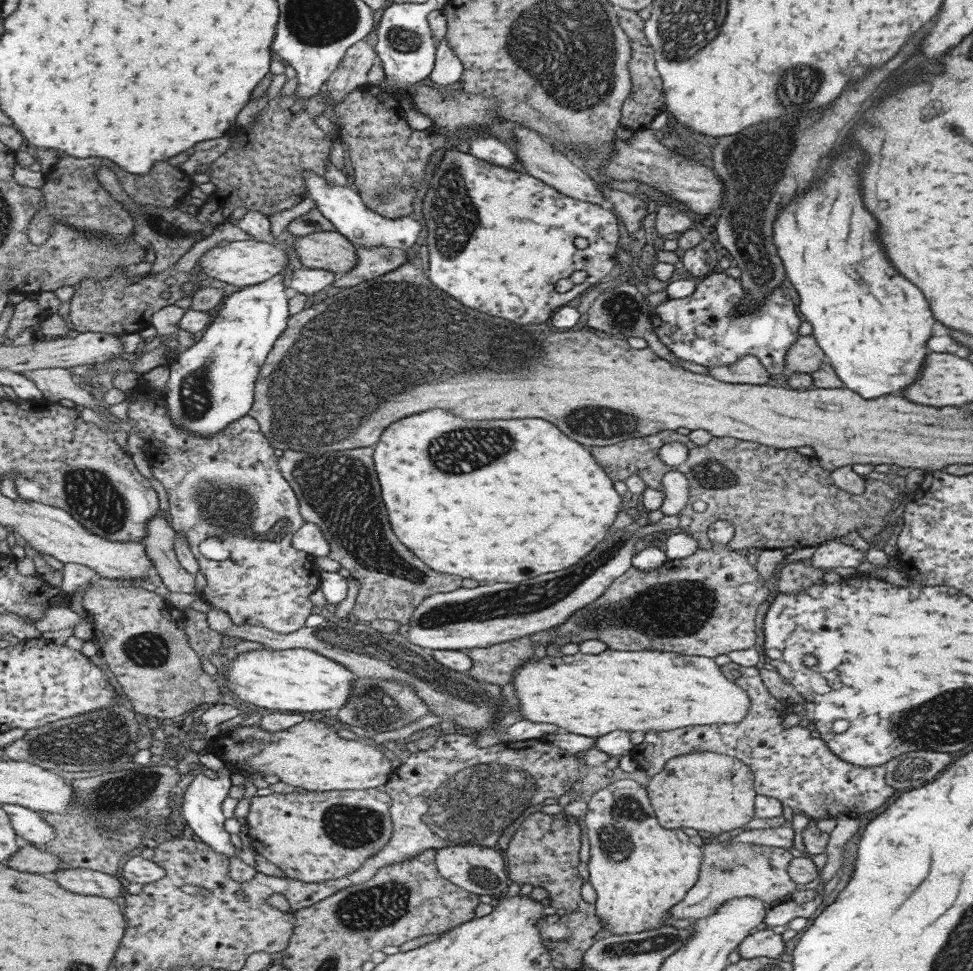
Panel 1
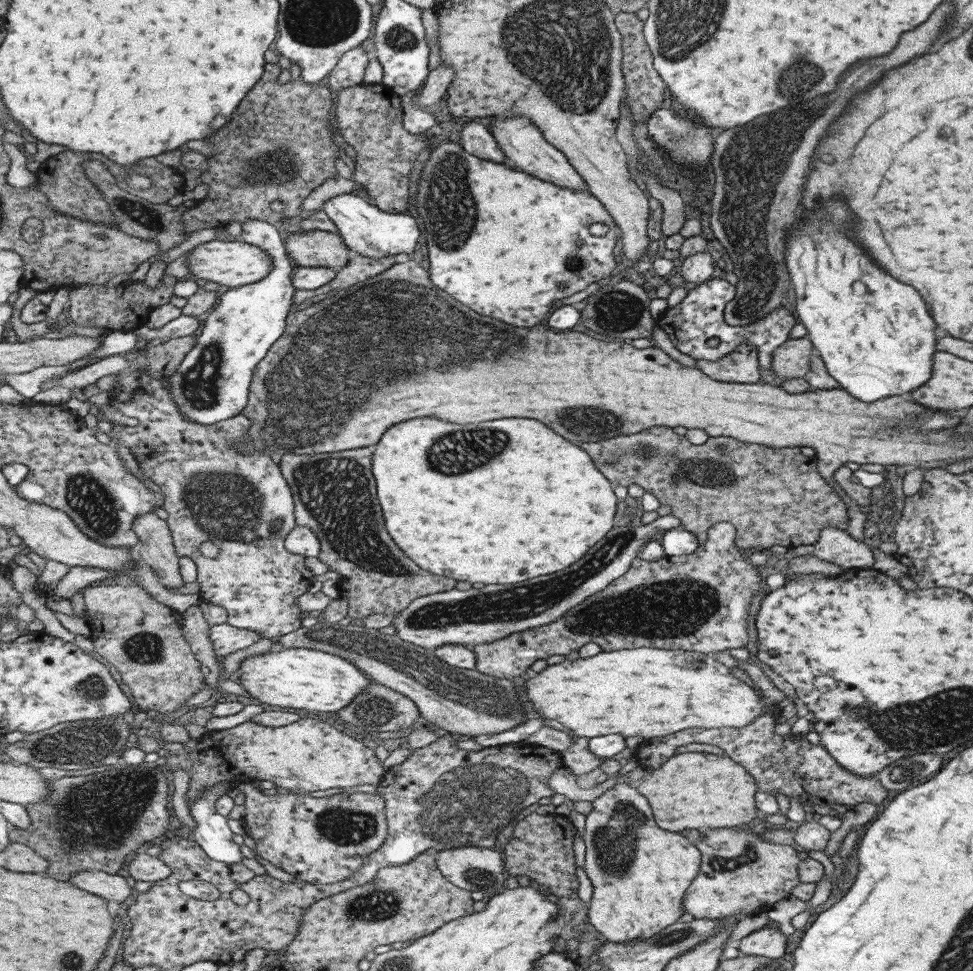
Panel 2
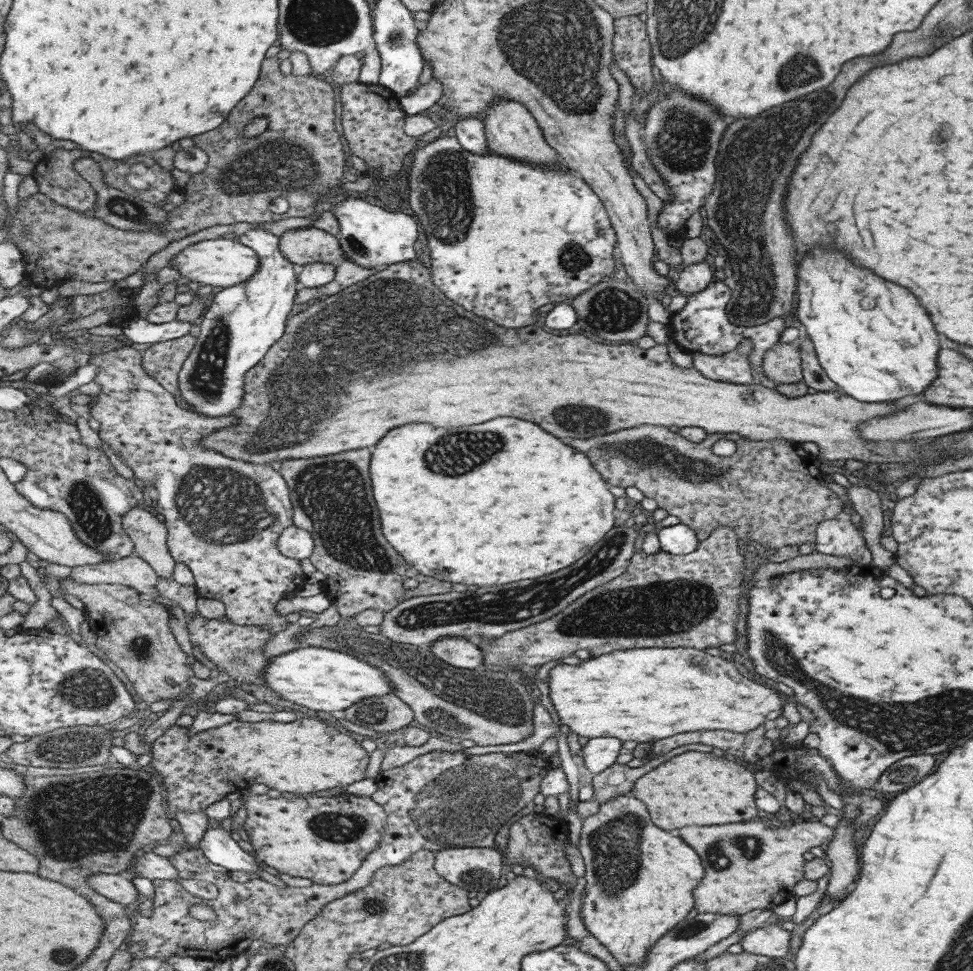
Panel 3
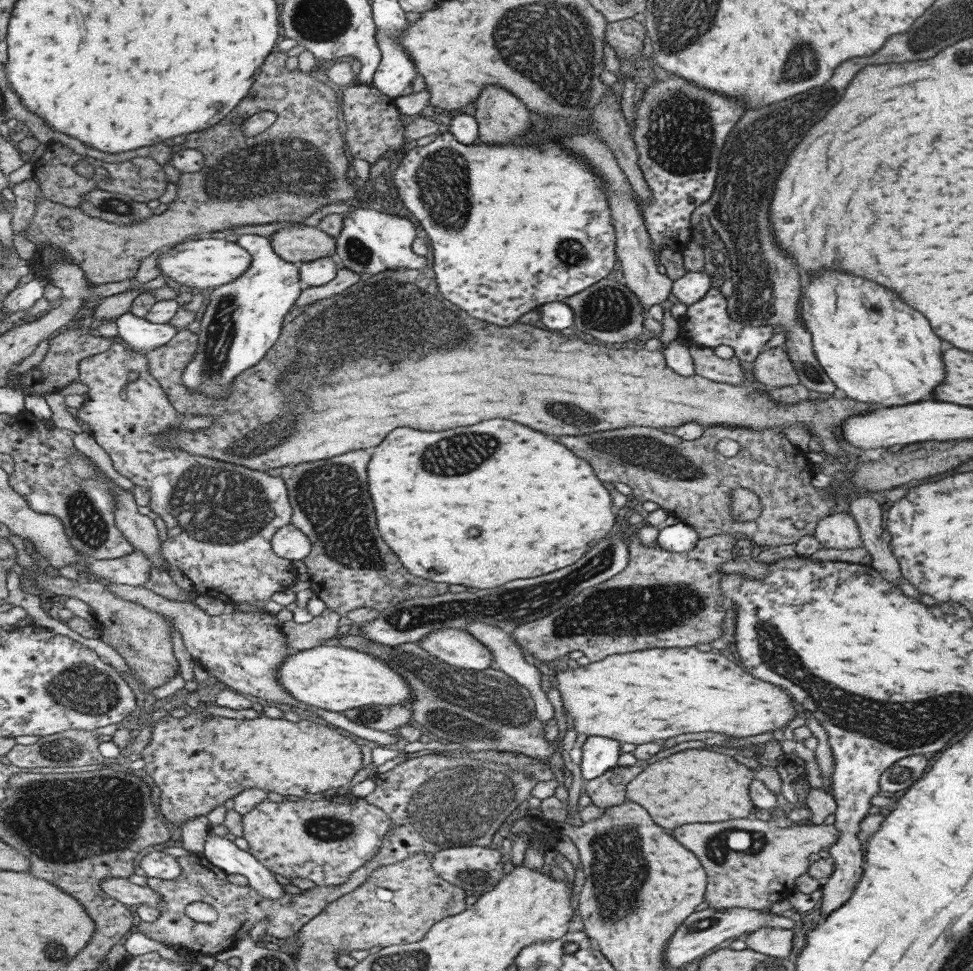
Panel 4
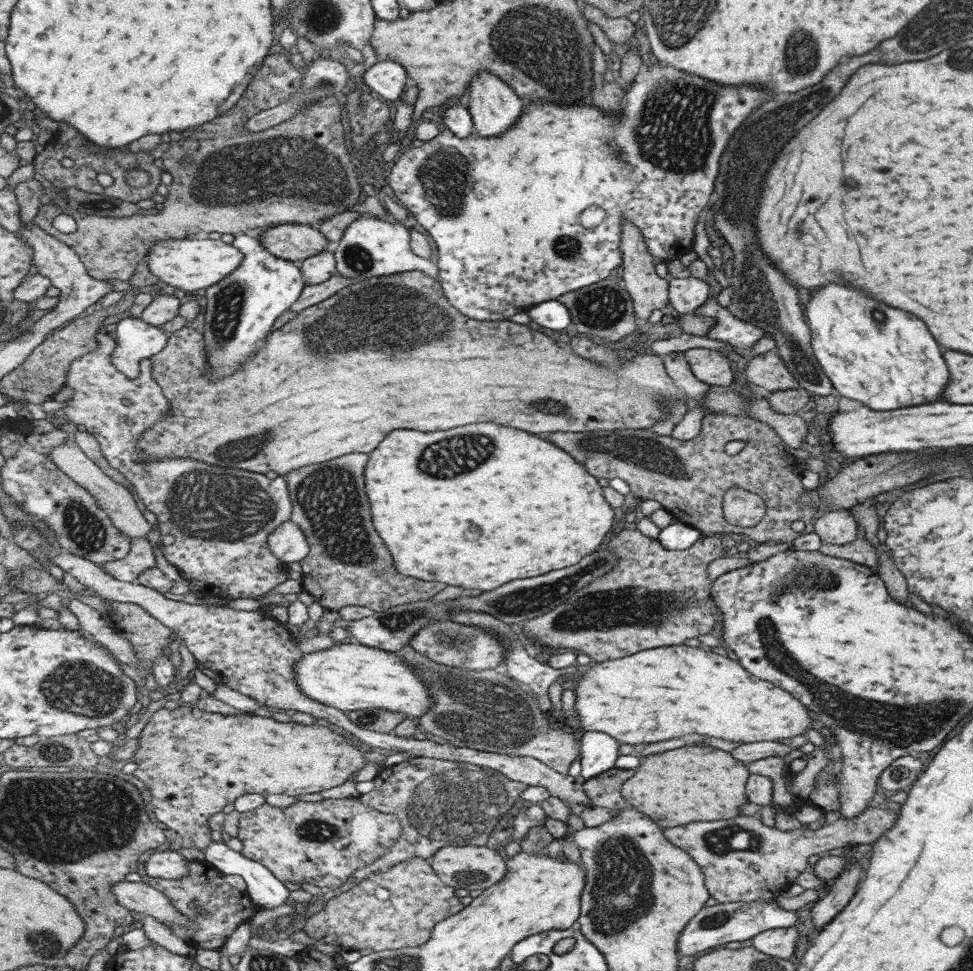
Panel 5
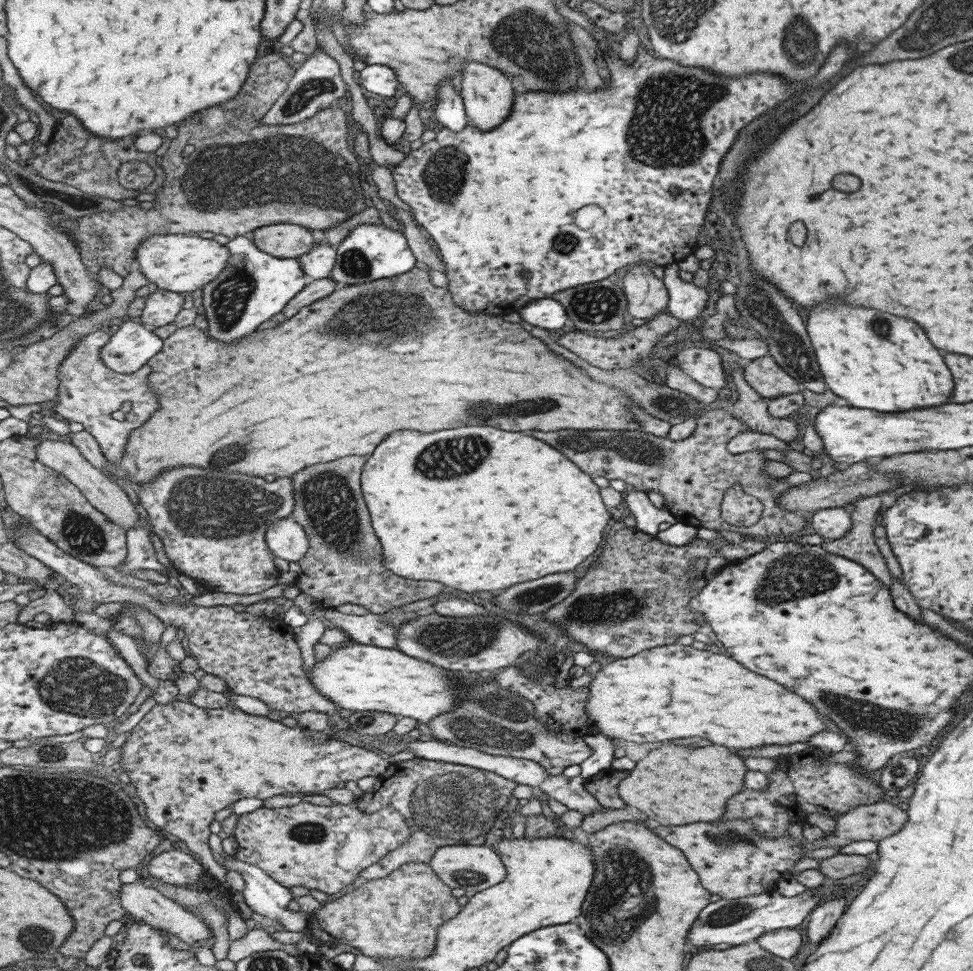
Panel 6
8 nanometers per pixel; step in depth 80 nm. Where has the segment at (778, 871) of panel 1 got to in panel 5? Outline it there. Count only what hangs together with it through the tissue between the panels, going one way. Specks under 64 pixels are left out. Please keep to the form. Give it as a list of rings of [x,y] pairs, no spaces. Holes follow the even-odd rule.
[[[865,808],[863,812],[850,819],[837,819],[832,823],[825,823],[820,828],[806,829],[802,826],[789,831],[781,831],[775,827],[765,826],[754,816],[734,816],[731,820],[717,820],[717,822],[693,822],[693,824],[677,825],[673,828],[662,829],[663,836],[677,848],[687,852],[691,860],[697,864],[703,875],[708,895],[718,903],[759,901],[766,903],[775,899],[783,890],[785,884],[795,882],[800,874],[808,867],[807,858],[824,853],[826,850],[841,848],[846,844],[871,844],[884,832],[892,827],[896,820],[895,812],[882,808]]]

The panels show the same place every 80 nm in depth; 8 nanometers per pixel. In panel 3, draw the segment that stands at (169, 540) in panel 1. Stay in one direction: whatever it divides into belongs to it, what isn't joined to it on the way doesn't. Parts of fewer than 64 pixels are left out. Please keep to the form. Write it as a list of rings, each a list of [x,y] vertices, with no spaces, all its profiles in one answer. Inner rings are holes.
[[[133,507],[124,516],[125,531],[133,538],[135,553],[146,560],[159,577],[172,579],[176,560],[169,550],[169,528],[157,520],[153,508]]]

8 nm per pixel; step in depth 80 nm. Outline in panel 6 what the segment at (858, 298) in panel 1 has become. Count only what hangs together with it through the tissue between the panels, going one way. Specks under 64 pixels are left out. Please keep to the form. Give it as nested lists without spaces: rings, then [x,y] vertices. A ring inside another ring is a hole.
[[[825,302],[823,306],[809,312],[805,326],[826,390],[846,400],[849,407],[897,412],[949,402],[949,394],[953,388],[951,374],[945,368],[937,348],[929,344],[921,328],[911,320],[897,318],[885,312],[873,312],[869,308],[853,308],[847,304],[831,306]]]

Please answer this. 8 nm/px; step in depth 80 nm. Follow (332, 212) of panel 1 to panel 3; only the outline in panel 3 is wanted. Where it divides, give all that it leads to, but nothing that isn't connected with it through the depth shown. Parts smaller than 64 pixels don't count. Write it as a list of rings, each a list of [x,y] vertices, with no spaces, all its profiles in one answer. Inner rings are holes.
[[[351,195],[334,200],[331,210],[338,216],[340,222],[338,236],[340,237],[341,247],[345,250],[347,260],[367,269],[380,270],[396,263],[413,261],[413,258],[415,258],[413,244],[417,240],[417,224],[415,224],[413,218],[409,218],[409,215],[399,211],[387,212],[380,206],[373,206],[370,202]]]

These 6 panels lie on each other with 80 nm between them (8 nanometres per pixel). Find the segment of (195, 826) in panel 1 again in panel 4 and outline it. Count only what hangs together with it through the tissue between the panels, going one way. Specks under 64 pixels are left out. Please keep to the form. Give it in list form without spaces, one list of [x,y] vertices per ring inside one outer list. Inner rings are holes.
[[[209,835],[206,839],[206,847],[201,852],[209,861],[212,862],[219,870],[227,874],[240,874],[248,879],[250,884],[263,898],[281,898],[286,895],[283,886],[277,882],[275,874],[269,868],[266,868],[262,862],[253,856],[249,851],[243,851],[237,848],[233,841],[225,837],[217,837],[216,835]]]

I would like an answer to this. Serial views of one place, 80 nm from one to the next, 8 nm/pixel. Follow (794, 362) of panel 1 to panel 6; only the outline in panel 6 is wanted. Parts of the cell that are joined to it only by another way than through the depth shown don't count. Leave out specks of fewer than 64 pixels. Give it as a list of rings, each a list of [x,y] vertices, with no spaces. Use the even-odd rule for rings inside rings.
[[[767,354],[742,364],[745,383],[768,400],[801,391],[801,386]]]

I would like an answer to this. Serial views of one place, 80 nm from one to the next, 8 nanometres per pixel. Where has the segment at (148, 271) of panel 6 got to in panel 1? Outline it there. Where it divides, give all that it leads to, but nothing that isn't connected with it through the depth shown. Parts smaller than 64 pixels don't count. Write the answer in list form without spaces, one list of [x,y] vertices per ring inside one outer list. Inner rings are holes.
[[[249,239],[244,241],[233,241],[225,246],[217,246],[209,249],[200,258],[200,268],[205,277],[212,277],[217,281],[228,283],[239,288],[253,287],[265,283],[289,266],[289,256],[279,243],[257,242]]]

